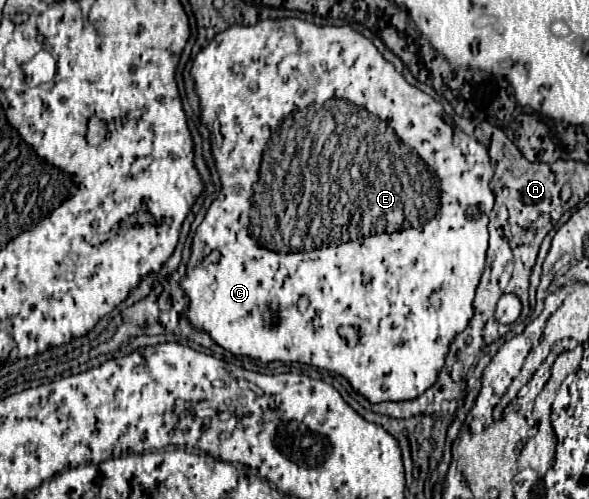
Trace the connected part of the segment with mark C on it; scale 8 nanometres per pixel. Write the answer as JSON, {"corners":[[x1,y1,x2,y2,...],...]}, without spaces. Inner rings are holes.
{"corners":[[267,19,251,27,233,25,197,53,191,75,201,99,200,121,211,129,211,124,219,119,223,145,213,153,221,175,221,193,217,201,211,203,195,233,191,261,181,283,189,297,189,321,235,355,263,363,299,361,335,371,371,403,405,401,420,396,437,381,451,339,463,331,473,317,473,295,485,267,489,215,495,203,489,189,493,167,487,147,467,135,455,139,455,127,445,123,441,103,409,85,405,77,383,59,373,41,351,27,319,27,303,19],[331,97,345,97,357,103,357,107,373,111,373,115,385,119,385,123,425,159,429,169,439,177,441,211,421,229,395,231,393,235,381,233,361,241,303,253,273,253,249,235,253,183,257,183,261,155,285,117,299,111,301,105,325,103,325,99],[303,293,309,297,307,313,297,309,297,301]]}

